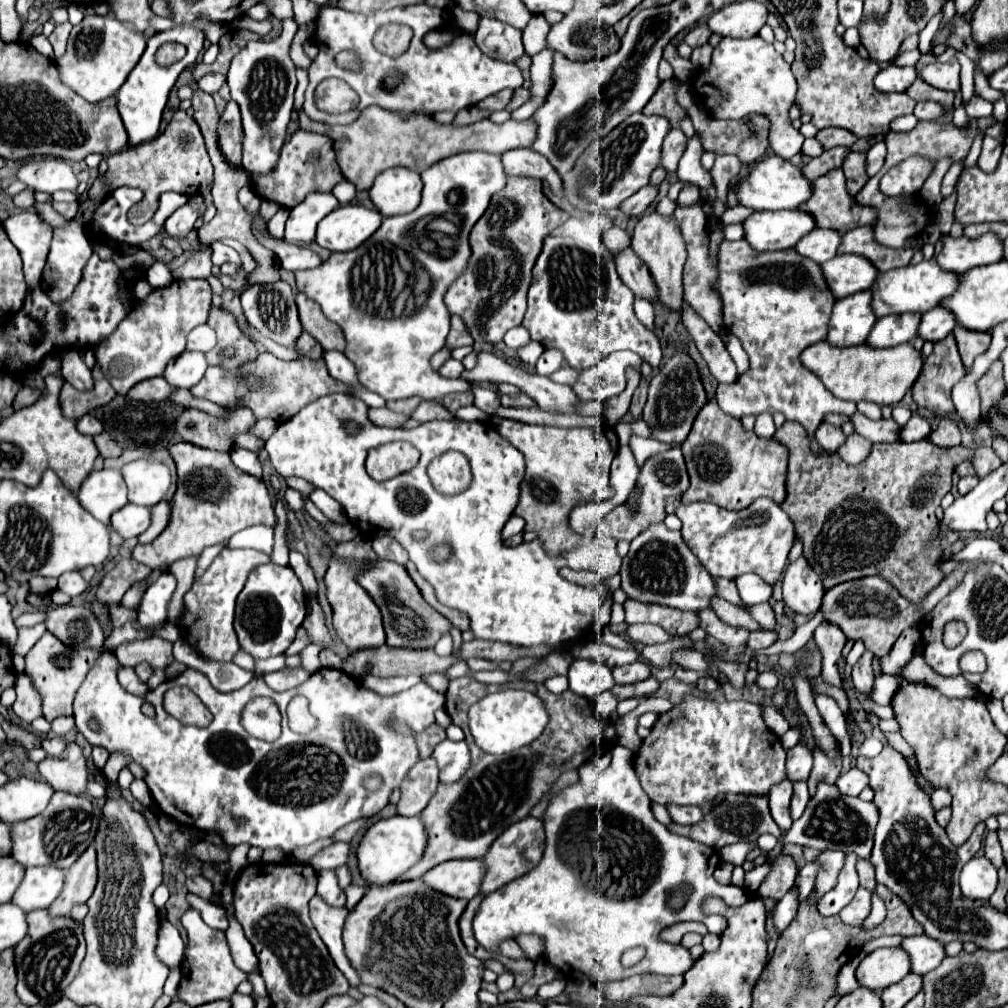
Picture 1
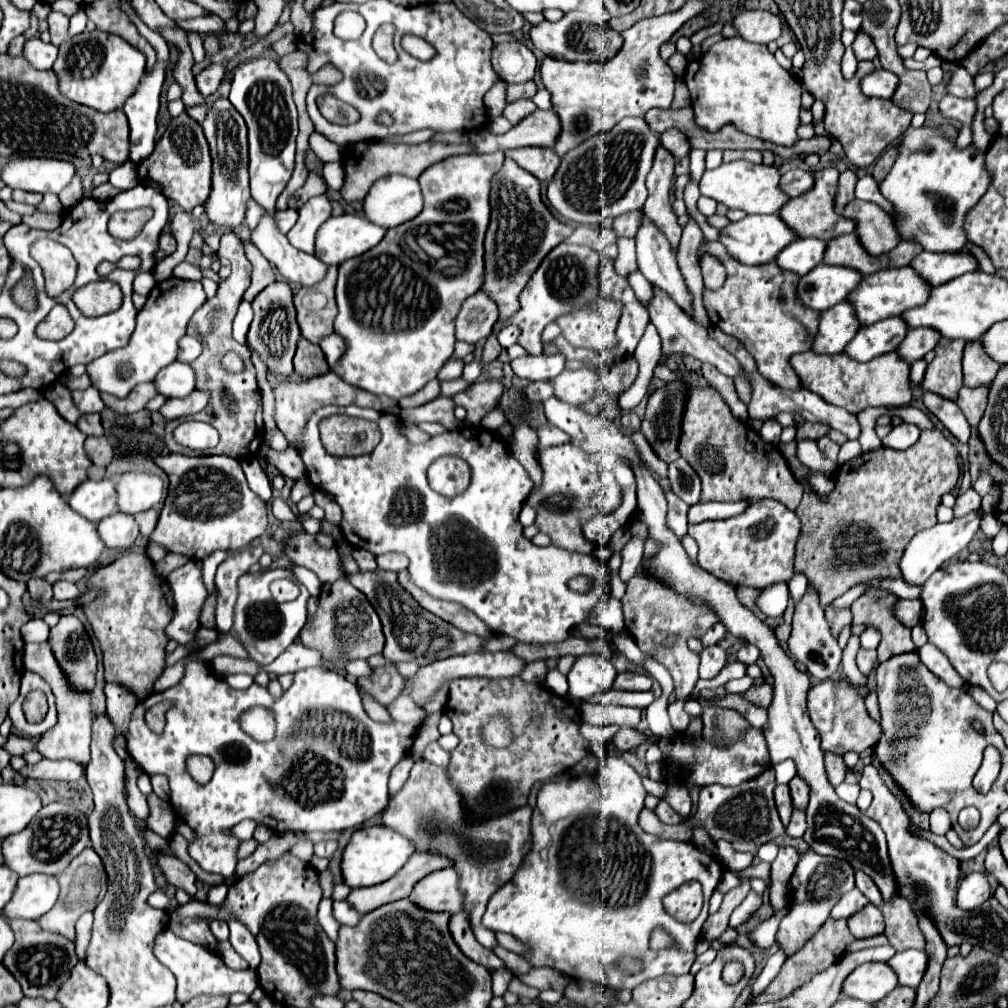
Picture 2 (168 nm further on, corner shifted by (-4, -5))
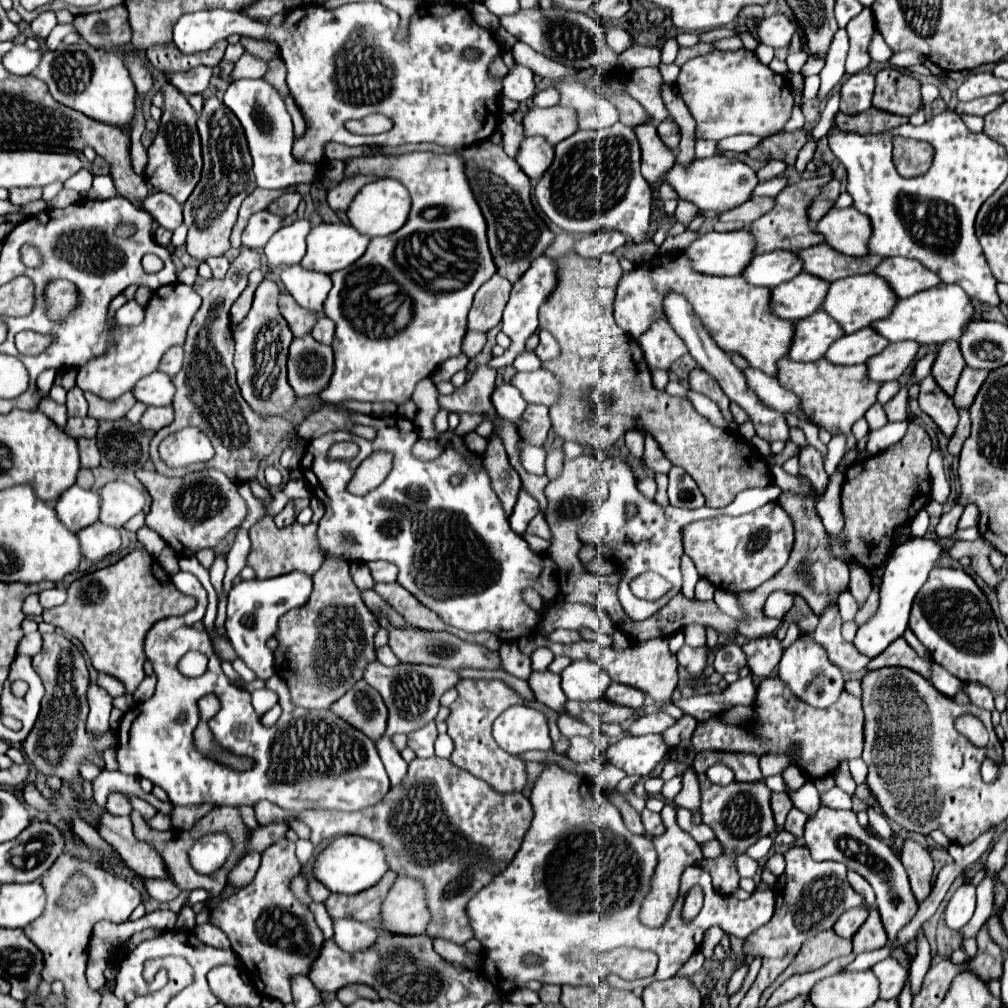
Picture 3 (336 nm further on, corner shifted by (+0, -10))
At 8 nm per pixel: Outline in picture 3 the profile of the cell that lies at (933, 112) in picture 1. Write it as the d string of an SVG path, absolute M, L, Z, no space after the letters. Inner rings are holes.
M992 94L992 96L986 96L986 98L970 100L970 102L966 102L966 104L964 104L964 102L958 102L954 110L956 110L958 114L960 114L960 112L966 112L966 114L974 114L974 116L986 116L988 112L1000 108L1002 102L1006 102L1002 94Z

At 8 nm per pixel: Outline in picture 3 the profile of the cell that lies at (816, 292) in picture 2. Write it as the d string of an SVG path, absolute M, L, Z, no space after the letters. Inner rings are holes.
M800 272L796 278L782 282L782 286L772 288L770 310L784 320L800 320L820 310L826 292L828 282L812 274Z

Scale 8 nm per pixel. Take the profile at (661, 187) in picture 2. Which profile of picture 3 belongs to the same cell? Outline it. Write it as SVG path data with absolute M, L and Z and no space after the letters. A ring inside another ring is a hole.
M652 122L634 126L634 132L640 142L640 152L642 152L642 176L650 184L658 184L660 178L672 168L674 154L668 146L664 146Z

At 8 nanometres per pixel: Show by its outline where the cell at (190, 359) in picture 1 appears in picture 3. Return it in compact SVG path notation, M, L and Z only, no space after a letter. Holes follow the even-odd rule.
M152 372L144 376L132 388L134 398L146 406L168 406L174 398L174 392L176 388L172 386L172 378L162 372Z

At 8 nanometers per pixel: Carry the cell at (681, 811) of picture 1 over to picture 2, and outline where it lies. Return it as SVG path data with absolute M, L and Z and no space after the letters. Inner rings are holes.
M660 801L660 805L656 807L656 811L654 811L656 815L658 815L658 819L662 821L662 823L666 823L666 825L676 825L676 823L682 823L684 821L684 817L680 815L680 813L676 813L668 803L664 803L664 801Z

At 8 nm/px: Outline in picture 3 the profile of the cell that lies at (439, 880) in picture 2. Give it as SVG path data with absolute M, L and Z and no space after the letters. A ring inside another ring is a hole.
M396 878L392 890L388 890L378 918L378 928L390 934L424 934L430 920L430 912L424 900L424 888L414 878Z

